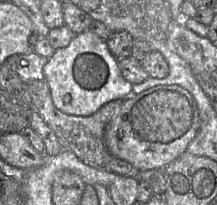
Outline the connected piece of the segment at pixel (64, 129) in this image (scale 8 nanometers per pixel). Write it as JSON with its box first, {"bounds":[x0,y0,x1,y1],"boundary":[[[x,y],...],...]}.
{"bounds":[26,80,123,170],"boundary":[[[45,80],[32,81],[26,85],[34,109],[54,132],[62,148],[71,150],[86,165],[106,170],[106,165],[113,156],[105,146],[104,134],[108,123],[121,107],[123,100],[108,102],[90,116],[73,116],[63,113],[55,107],[49,86]]]}

